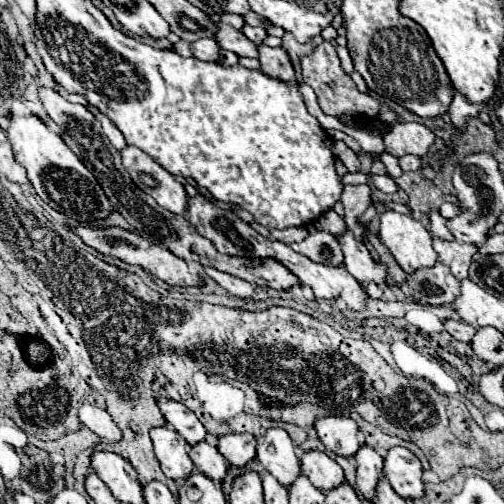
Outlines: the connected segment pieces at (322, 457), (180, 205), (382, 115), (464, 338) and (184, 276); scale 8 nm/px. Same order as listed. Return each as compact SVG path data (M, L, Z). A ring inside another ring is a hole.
M317 450L303 452L301 472L321 492L329 492L345 482L343 468L333 458L329 458L325 452L317 452Z
M125 146L121 150L123 166L133 178L133 182L149 196L155 198L155 202L163 208L167 208L173 214L185 214L187 212L187 192L185 188L175 180L173 174L169 174L165 168L161 168L151 156L145 156L139 148Z
M321 42L309 56L303 56L301 58L301 70L303 70L303 82L309 84L317 98L319 98L319 106L325 114L331 114L331 116L341 116L341 114L351 114L351 116L361 116L361 118L371 118L371 120L383 120L387 122L389 126L397 124L399 118L395 116L393 110L381 106L373 96L369 94L361 94L357 90L357 86L353 84L353 80L343 72L341 68L341 62L339 62L339 56L333 48L331 42Z
M445 320L445 330L447 330L453 338L457 338L457 340L461 340L461 342L471 342L473 336L475 336L475 332L477 332L471 324L457 322L457 320Z
M75 226L73 232L91 248L99 250L101 254L109 254L109 256L115 256L127 264L137 264L145 270L149 270L155 278L171 284L171 286L203 286L203 278L199 274L193 274L189 272L187 264L183 258L171 254L167 248L163 246L157 246L129 230L123 230L123 228L85 228L85 226Z

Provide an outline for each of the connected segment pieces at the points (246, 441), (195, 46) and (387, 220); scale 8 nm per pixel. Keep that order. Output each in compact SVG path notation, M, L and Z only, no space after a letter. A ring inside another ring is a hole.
M227 434L217 442L217 450L225 456L229 466L245 468L255 460L255 438L251 434Z
M213 38L195 40L195 42L191 42L189 50L191 50L193 58L203 60L203 62L213 62L219 58L219 44Z
M395 210L383 212L379 238L407 274L435 266L437 262L437 252L431 246L431 234L413 216L405 216Z

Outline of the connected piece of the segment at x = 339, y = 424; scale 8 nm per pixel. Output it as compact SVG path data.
M327 416L315 422L315 430L325 448L337 456L355 456L361 448L359 426L351 418L343 416Z

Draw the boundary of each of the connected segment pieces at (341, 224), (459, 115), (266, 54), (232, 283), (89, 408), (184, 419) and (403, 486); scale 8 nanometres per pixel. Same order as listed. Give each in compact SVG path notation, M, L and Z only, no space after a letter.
M329 210L329 212L325 212L321 218L319 218L319 226L325 230L325 232L329 232L329 234L333 234L333 236L341 236L341 234L345 234L345 220L339 216L339 214L335 214L333 210Z
M457 92L455 98L453 98L453 102L451 102L451 106L449 106L449 110L447 110L447 114L449 114L449 118L451 118L453 128L455 128L457 132L461 132L461 130L465 128L467 120L473 118L473 116L477 116L479 110L483 110L483 108L485 108L485 104L469 104L469 102Z
M261 44L259 62L261 62L261 72L265 72L269 76L277 76L279 80L285 80L289 84L295 82L295 70L293 70L293 64L291 64L285 48L269 48L269 46Z
M211 266L205 268L205 272L207 272L209 278L213 278L217 284L221 284L231 296L249 300L249 298L255 294L255 286L249 284L249 282L245 282L245 280L239 280L239 278L235 278L235 276L229 276L229 274L225 274L225 272L219 272L219 270L211 268Z
M83 404L79 408L79 420L83 426L87 426L99 438L103 438L111 444L117 444L123 438L123 432L119 430L119 426L111 420L107 410L103 410L103 408L97 408L93 404Z
M159 400L159 410L163 412L165 420L185 438L187 444L195 446L207 438L205 426L185 404L173 400Z
M395 446L389 450L383 468L385 478L391 488L401 498L423 498L423 480L421 480L421 462L407 448Z

